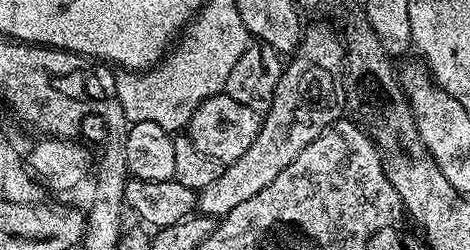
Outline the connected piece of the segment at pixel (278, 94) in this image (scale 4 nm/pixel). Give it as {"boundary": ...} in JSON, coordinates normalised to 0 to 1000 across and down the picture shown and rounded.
{"boundary":[[[681,92],[689,96],[664,96],[657,112],[653,100],[645,116],[638,180],[619,212],[615,240],[621,244],[606,264],[596,320],[591,304],[585,324],[579,404],[568,448],[560,452],[549,536],[540,568],[532,568],[532,600],[523,600],[515,632],[498,632],[498,648],[474,660],[464,712],[455,712],[447,744],[421,772],[415,844],[423,860],[474,872],[489,856],[489,840],[498,840],[498,824],[515,824],[515,808],[526,808],[530,792],[540,792],[540,776],[566,760],[566,744],[574,744],[574,728],[583,728],[583,712],[591,712],[591,696],[600,696],[600,680],[609,680],[609,664],[617,664],[617,648],[626,648],[626,632],[634,632],[634,616],[643,616],[643,600],[651,600],[651,584],[660,584],[660,568],[668,568],[677,536],[685,536],[685,520],[734,460],[732,168],[726,132],[704,92]]]}

